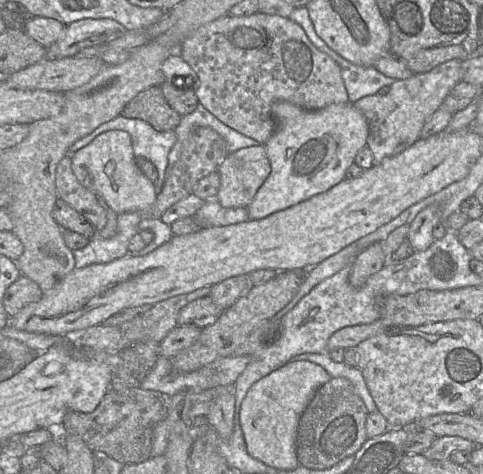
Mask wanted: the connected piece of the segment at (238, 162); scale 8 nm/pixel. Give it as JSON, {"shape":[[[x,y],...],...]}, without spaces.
{"shape":[[[264,145],[229,153],[216,170],[221,184],[216,199],[226,208],[246,207],[271,172]]]}

